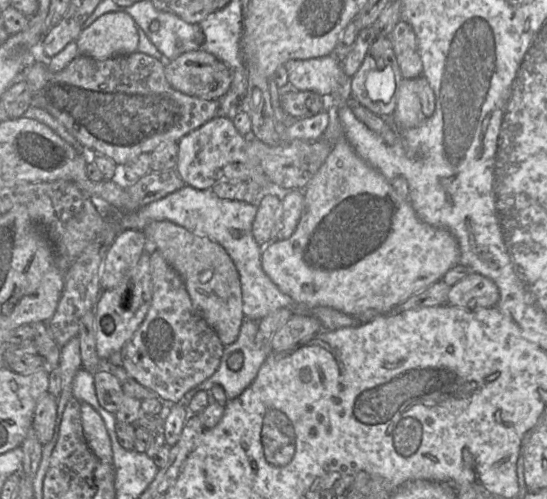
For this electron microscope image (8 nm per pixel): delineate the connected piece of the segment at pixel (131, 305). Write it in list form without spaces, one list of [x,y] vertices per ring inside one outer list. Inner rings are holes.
[[[143,252],[138,262],[114,288],[102,290],[95,308],[96,352],[100,359],[109,360],[111,354],[120,352],[124,344],[131,339],[135,331],[145,319],[151,306],[152,278],[150,271],[150,254]],[[110,316],[115,325],[111,334],[105,334],[102,319]]]

